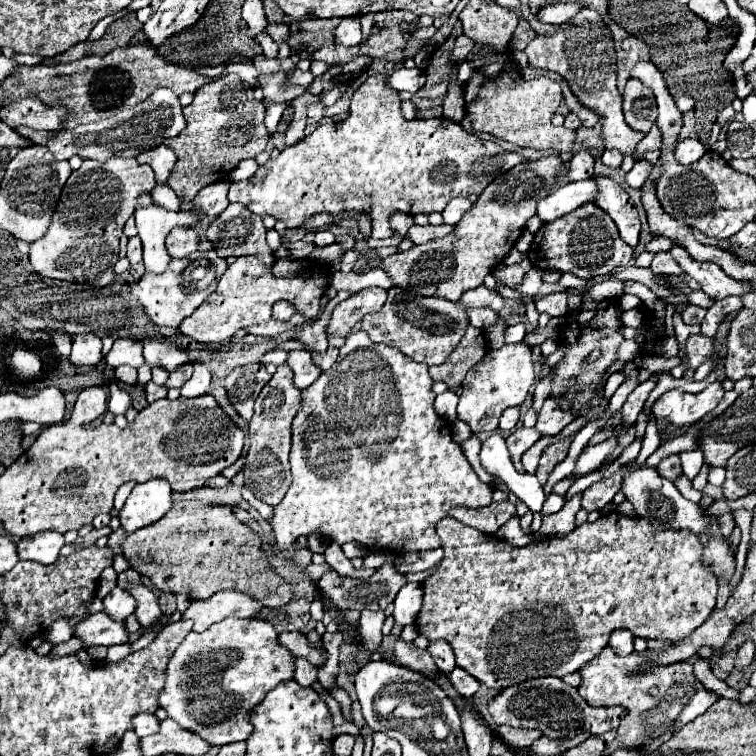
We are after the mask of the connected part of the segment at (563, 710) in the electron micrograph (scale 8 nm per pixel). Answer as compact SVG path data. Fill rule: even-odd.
M542 677L542 679L528 679L520 685L506 687L500 695L496 695L488 703L488 711L496 725L510 725L510 727L526 727L526 729L540 729L542 735L548 739L572 739L582 733L602 735L610 729L618 727L618 719L626 713L622 707L590 707L572 685L566 685L558 677Z

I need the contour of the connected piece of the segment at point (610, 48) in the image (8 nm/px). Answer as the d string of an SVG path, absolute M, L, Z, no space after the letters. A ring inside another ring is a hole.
M582 9L570 21L554 25L554 35L536 35L524 49L528 63L536 69L548 69L560 73L570 85L572 93L582 105L594 109L606 121L602 123L602 139L606 149L618 149L620 153L634 153L636 143L644 137L626 125L622 115L622 97L616 89L616 55L614 41L604 25L602 17L594 9Z

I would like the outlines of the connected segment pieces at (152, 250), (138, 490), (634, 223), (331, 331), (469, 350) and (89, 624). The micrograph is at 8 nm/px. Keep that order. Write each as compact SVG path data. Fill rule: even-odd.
M152 203L150 207L138 207L134 217L138 227L138 237L142 239L144 245L144 267L150 273L162 273L172 259L164 247L168 231L174 225L194 227L198 223L196 211L172 213L156 203Z
M162 479L138 483L128 495L124 507L120 509L118 519L122 529L126 533L134 533L136 529L158 521L172 507L170 495L172 489Z
M594 175L592 179L594 183L598 183L598 195L594 203L612 217L612 221L618 225L620 237L630 247L636 247L638 235L640 235L640 219L630 195L610 177Z
M378 287L362 289L360 293L340 301L334 307L334 313L328 321L326 335L328 337L332 337L332 335L346 337L364 315L378 311L384 305L384 301L386 301L386 289L378 289Z
M468 325L462 341L448 355L446 363L430 367L430 377L434 381L444 381L452 389L464 381L464 375L486 355L486 351L488 345L484 331Z
M96 613L78 621L74 627L74 637L82 641L82 649L98 645L108 647L128 641L128 635L124 631L124 621L112 621L104 613Z

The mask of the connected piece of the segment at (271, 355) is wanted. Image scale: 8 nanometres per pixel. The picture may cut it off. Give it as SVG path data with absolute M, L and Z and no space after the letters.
M282 349L270 351L260 359L260 365L264 365L264 367L266 367L266 365L282 365L286 362L287 356L288 351Z

